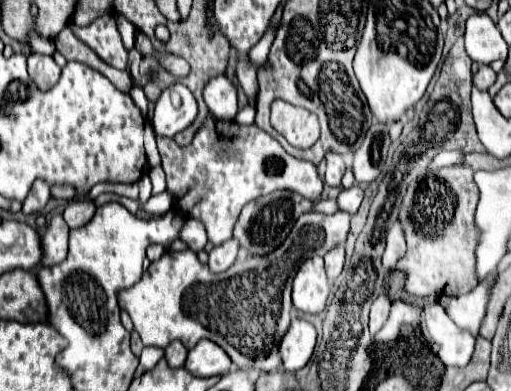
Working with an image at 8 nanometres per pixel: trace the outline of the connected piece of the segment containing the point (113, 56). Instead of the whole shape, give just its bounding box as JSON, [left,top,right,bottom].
[71,16,127,70]

